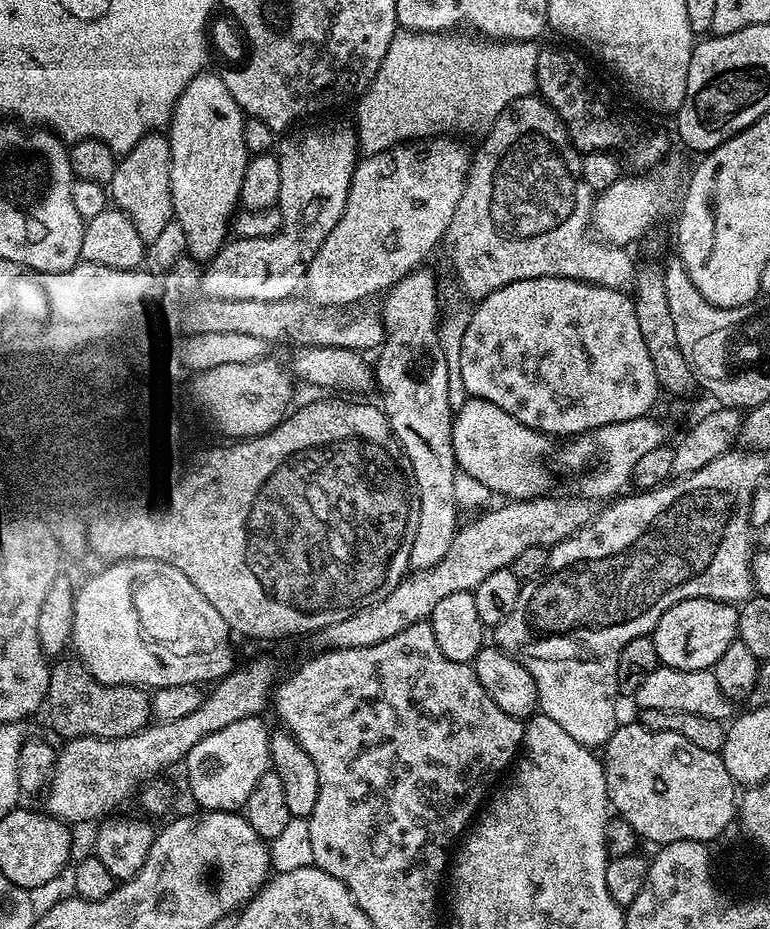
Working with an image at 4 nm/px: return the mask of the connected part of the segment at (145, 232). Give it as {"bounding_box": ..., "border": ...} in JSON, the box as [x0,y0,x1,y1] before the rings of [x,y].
{"bounding_box":[110,132,174,245],"border":[[[151,132],[142,137],[134,150],[123,153],[119,157],[114,178],[110,185],[110,196],[115,207],[127,214],[130,222],[134,222],[134,230],[138,230],[138,238],[150,245],[165,229],[166,224],[174,220],[172,214],[172,148],[168,144],[167,135]]]}

